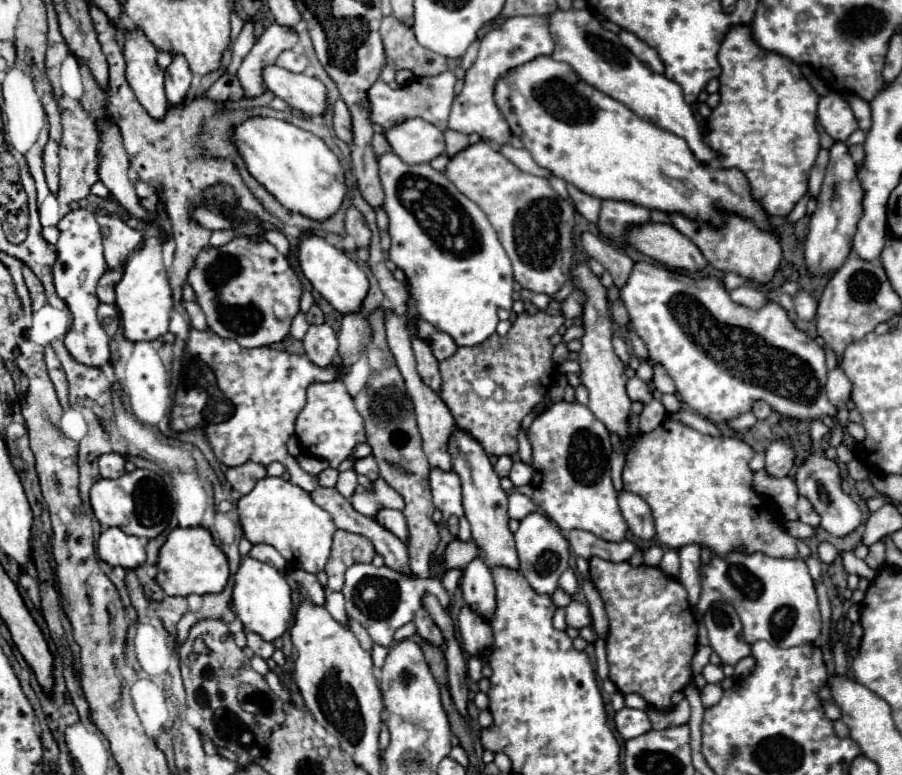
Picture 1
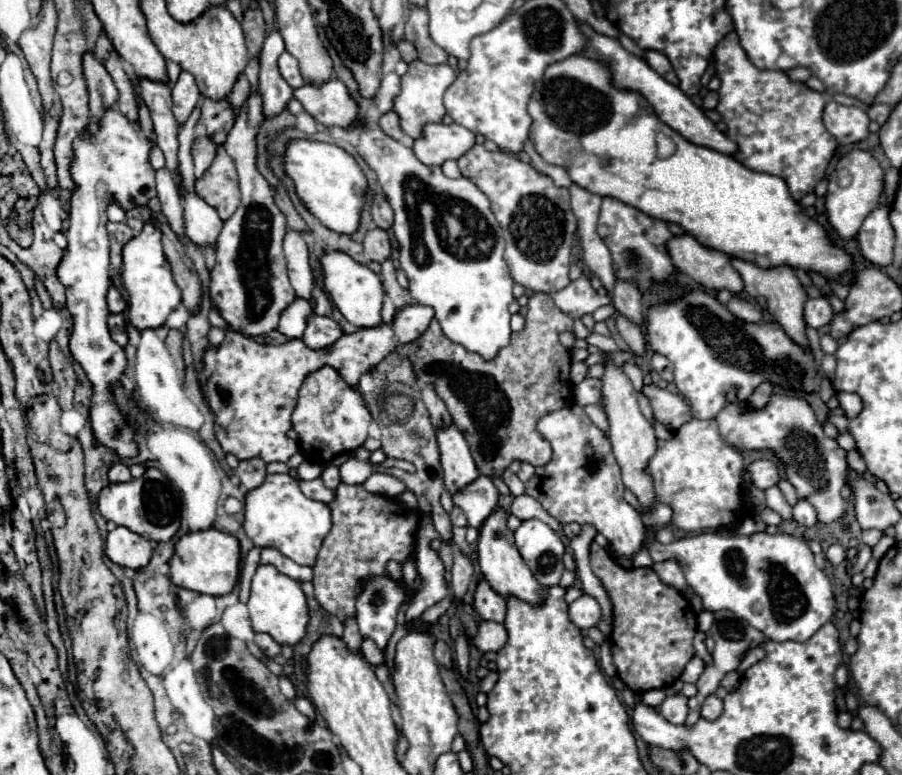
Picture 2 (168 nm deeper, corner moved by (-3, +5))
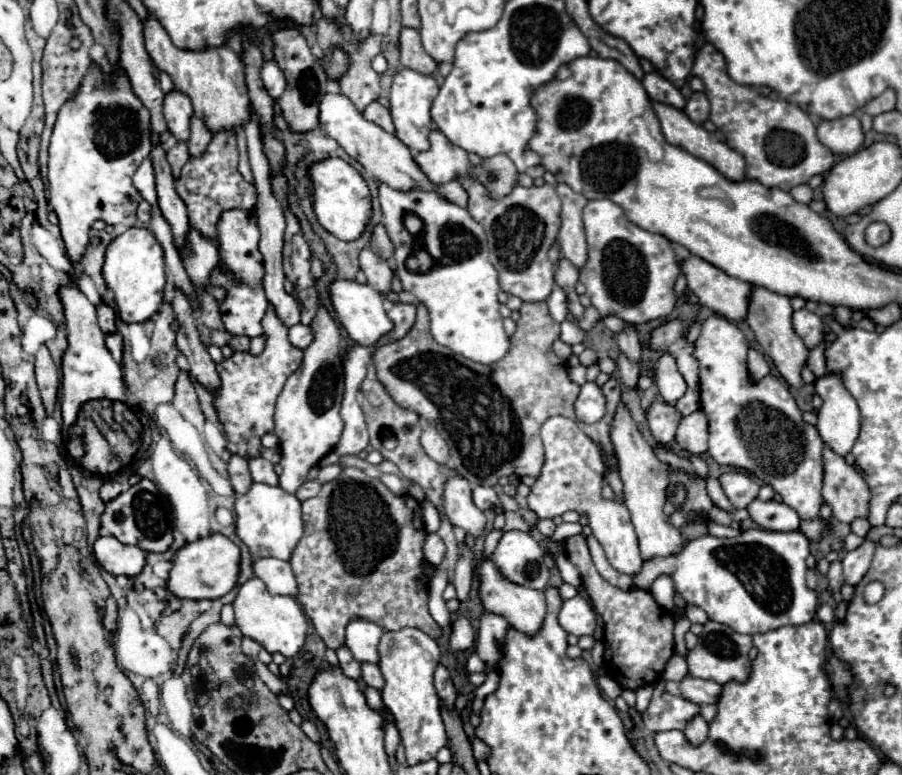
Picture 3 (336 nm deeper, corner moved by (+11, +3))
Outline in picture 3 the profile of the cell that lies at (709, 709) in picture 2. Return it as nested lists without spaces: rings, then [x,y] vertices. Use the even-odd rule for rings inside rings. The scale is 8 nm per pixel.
[[[701,714],[693,716],[693,720],[689,720],[689,724],[685,726],[685,736],[691,744],[699,744],[701,740],[705,740],[707,732],[709,732],[709,726]]]

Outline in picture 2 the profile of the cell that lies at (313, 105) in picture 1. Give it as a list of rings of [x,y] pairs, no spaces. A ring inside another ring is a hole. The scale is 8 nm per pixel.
[[[329,80],[323,86],[305,82],[299,90],[295,90],[295,98],[317,122],[329,128],[339,126],[349,130],[359,120],[359,104],[341,80]]]

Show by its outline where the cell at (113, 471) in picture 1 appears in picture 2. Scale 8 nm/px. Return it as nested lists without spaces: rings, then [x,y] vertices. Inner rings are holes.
[[[113,464],[109,470],[109,482],[129,482],[133,476],[127,466],[123,464]]]

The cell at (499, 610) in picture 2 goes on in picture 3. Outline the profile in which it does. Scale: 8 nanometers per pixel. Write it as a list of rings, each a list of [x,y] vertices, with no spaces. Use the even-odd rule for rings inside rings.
[[[483,612],[479,618],[479,634],[477,634],[475,652],[483,662],[487,662],[495,668],[501,658],[501,654],[495,654],[495,650],[497,650],[497,644],[505,638],[507,626],[509,624],[505,622],[505,618],[497,616],[493,612]]]

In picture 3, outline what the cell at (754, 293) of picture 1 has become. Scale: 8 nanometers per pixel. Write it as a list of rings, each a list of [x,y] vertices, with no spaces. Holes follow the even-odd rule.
[[[709,316],[703,322],[701,336],[695,344],[695,358],[699,360],[699,384],[701,384],[701,410],[709,418],[709,454],[715,462],[723,466],[737,466],[753,472],[759,480],[773,486],[777,494],[781,494],[783,502],[797,510],[801,520],[813,520],[819,516],[819,508],[823,504],[821,486],[823,486],[823,440],[815,426],[803,422],[801,410],[797,408],[791,392],[783,382],[775,376],[765,376],[761,382],[751,384],[747,380],[747,352],[749,342],[743,330],[723,318],[723,316]]]

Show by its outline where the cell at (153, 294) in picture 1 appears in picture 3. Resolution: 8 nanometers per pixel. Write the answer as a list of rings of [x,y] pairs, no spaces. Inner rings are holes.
[[[131,226],[127,232],[117,236],[105,254],[103,276],[107,286],[115,294],[119,318],[127,324],[145,322],[149,320],[163,302],[163,288],[165,288],[165,260],[163,248],[155,240],[149,228]]]

